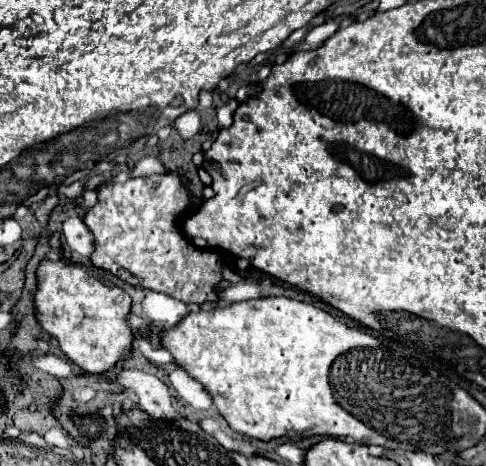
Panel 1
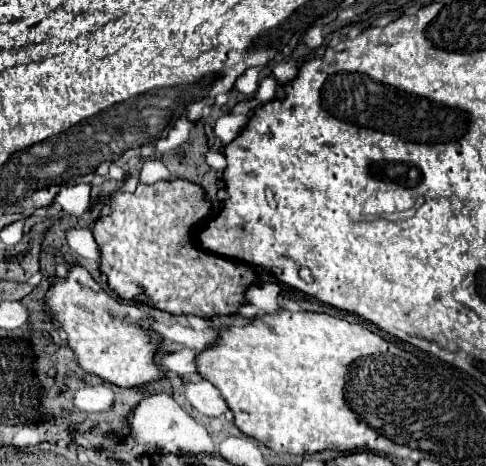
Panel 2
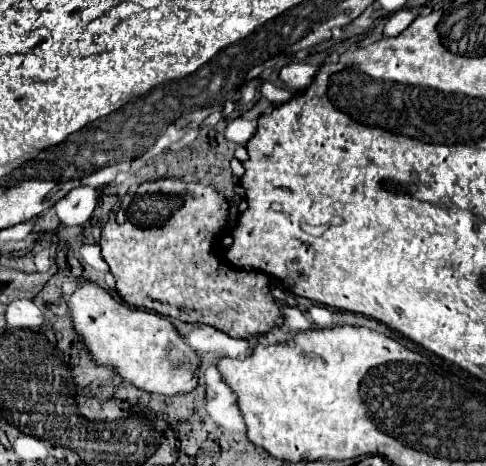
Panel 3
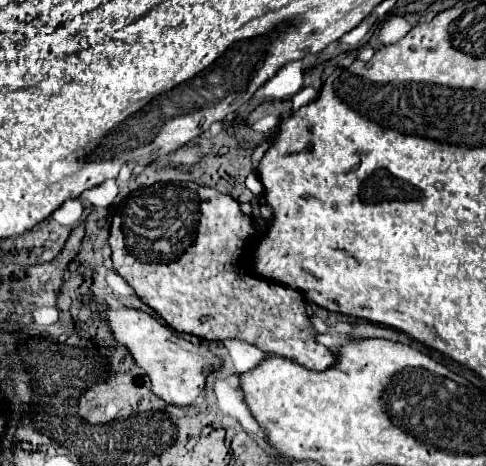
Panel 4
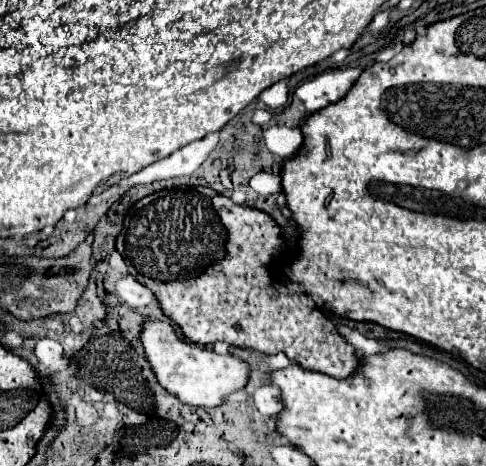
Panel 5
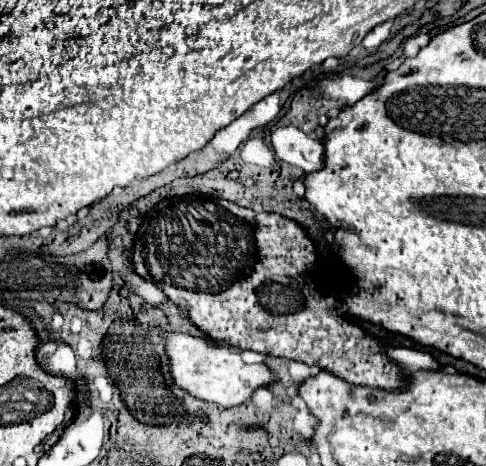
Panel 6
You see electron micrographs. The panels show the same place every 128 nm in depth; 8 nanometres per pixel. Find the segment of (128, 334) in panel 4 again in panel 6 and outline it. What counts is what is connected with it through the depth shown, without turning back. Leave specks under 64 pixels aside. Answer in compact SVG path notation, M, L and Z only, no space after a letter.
M162 334L168 342L168 358L170 358L170 370L174 380L186 390L188 394L208 400L214 404L220 404L224 408L240 406L248 402L254 394L254 390L270 386L278 382L278 376L266 366L266 364L246 364L240 358L240 350L234 346L220 346L212 342L210 338L196 338L188 334Z

